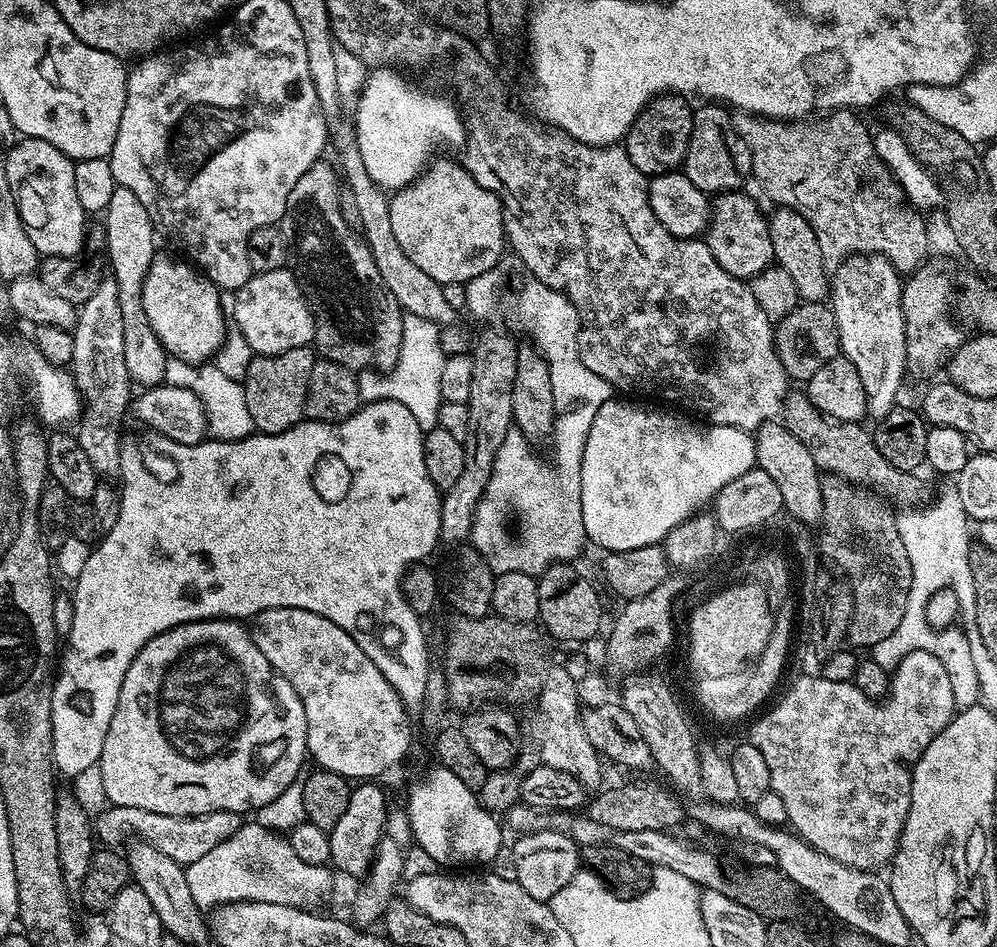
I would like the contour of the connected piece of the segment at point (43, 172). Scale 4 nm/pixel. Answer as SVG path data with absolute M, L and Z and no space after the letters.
M27 138L17 139L5 156L8 157L2 160L2 165L16 193L21 222L39 255L75 257L84 244L86 213L74 190L73 161L64 156L62 150L50 146L50 142Z

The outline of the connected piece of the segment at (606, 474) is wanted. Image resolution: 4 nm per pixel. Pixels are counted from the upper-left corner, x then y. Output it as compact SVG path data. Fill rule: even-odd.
M613 398L599 407L591 423L590 434L586 434L586 450L582 454L580 497L584 534L600 550L610 552L660 544L664 536L674 530L674 526L681 524L687 516L701 511L707 505L704 504L707 500L708 503L715 501L718 490L722 490L726 482L734 482L734 478L756 467L756 441L753 433L734 426L697 422L687 415L660 406L647 408L644 405L647 403L631 404L628 400L631 399Z

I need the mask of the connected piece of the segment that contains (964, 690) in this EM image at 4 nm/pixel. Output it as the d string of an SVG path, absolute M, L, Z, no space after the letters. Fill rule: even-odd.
M954 486L942 489L937 496L935 493L934 499L923 506L899 513L896 521L898 534L906 546L906 554L912 567L910 598L906 598L906 614L902 614L898 630L894 630L890 638L878 642L870 649L871 660L889 670L896 669L900 660L911 652L934 654L934 658L938 658L938 662L946 666L946 674L950 674L950 686L954 686L957 709L971 708L981 699L970 642L960 626L945 626L939 630L931 626L928 623L928 603L939 588L947 589L952 576L956 576L956 568L964 568L964 528L968 524L970 519L966 510L962 508L958 490Z

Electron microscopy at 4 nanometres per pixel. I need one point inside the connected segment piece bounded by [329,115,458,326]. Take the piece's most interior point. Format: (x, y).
(418, 294)

